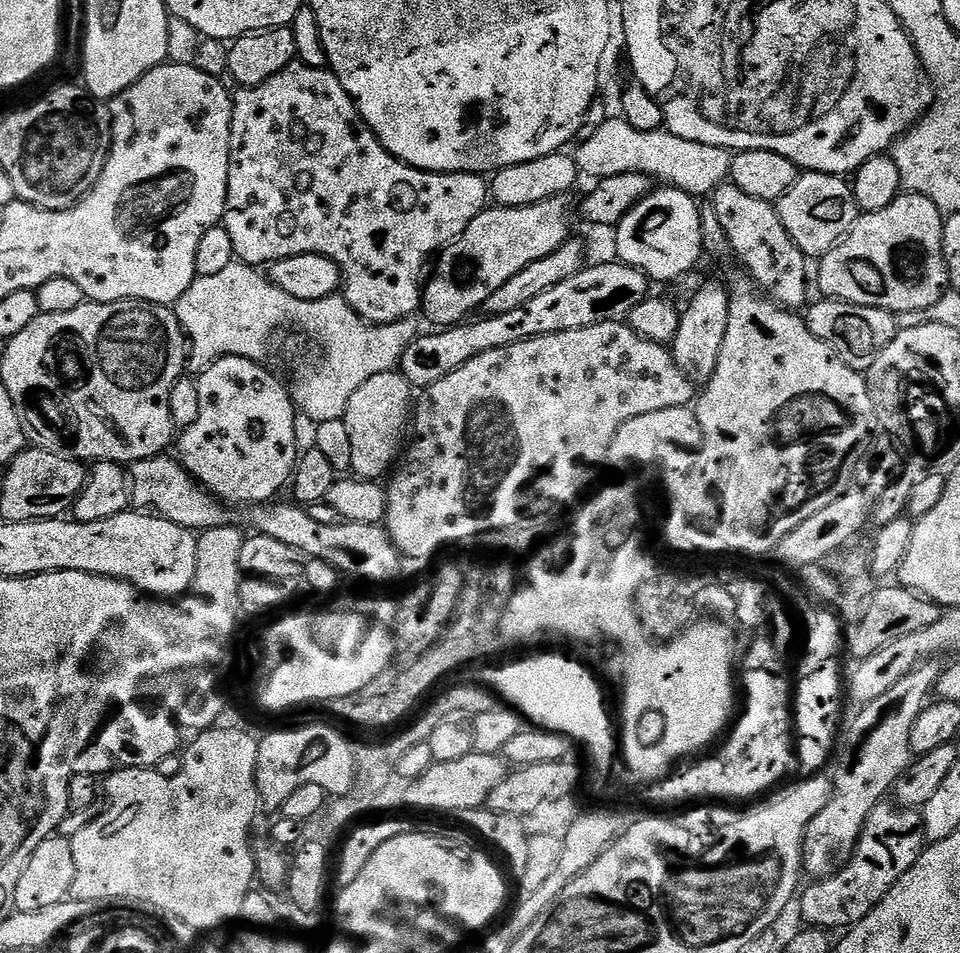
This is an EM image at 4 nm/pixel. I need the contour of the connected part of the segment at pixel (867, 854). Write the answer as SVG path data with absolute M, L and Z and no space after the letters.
M881 802L874 806L874 810L870 810L860 835L860 841L856 843L856 851L848 859L848 863L839 871L833 873L832 876L817 879L812 882L808 889L805 887L799 893L798 903L800 912L804 915L805 925L822 927L826 930L833 930L832 928L847 930L851 928L853 924L856 924L862 918L866 918L866 914L870 914L870 910L874 910L874 906L878 906L878 902L882 902L885 894L903 876L906 876L911 868L916 867L917 862L923 857L926 851L926 837L921 813L912 806L901 806L896 802L888 803Z

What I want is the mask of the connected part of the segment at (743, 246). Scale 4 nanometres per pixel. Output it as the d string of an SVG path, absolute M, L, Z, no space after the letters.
M726 187L716 188L714 203L733 253L737 257L740 255L741 262L748 267L745 268L747 275L761 289L771 293L786 308L800 310L808 296L808 268L804 265L806 257L782 224L777 205L767 204L756 196L747 196L740 188Z

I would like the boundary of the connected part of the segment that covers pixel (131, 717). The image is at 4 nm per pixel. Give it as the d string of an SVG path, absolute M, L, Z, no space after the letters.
M133 702L119 705L105 719L99 733L98 742L110 750L115 759L124 766L130 768L155 769L156 764L168 754L179 753L181 725L167 707L151 708L148 704Z

